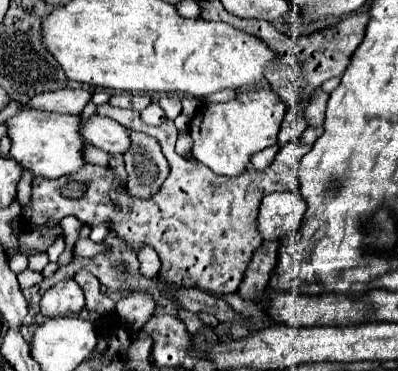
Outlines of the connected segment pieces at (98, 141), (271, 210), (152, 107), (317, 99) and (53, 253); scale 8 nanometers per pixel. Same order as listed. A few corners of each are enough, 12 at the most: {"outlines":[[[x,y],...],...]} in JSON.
{"outlines":[[[98,114],[80,120],[80,136],[108,154],[130,146],[126,128]],[[296,192],[268,194],[258,210],[262,240],[296,232],[308,204]],[[151,103],[140,113],[148,125],[158,126],[165,120],[158,103]],[[316,88],[304,108],[310,126],[322,126],[328,94]],[[57,238],[47,249],[50,262],[57,262],[65,249],[65,240]]]}

